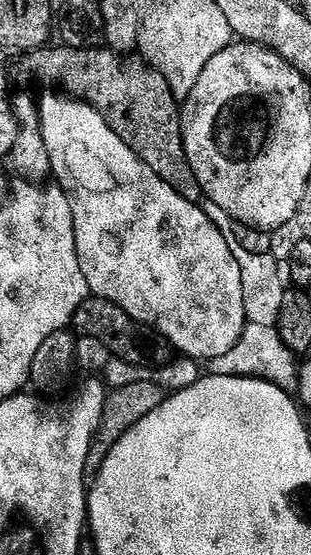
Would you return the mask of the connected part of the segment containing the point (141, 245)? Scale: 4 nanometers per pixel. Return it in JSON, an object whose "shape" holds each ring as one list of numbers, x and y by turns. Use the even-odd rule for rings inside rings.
{"shape":[[58,93,46,94,50,95,40,99,42,135,48,155,51,157,53,174,58,176,66,171,67,177,70,178,68,191,72,205,74,232,76,233,76,253,80,261,80,269,84,273,84,281,88,281,90,286,91,296,112,301,112,305,120,305,120,309,124,309,124,313,128,313,128,317,132,317,147,328,158,327,159,333,166,335,167,341,176,350,183,351,186,354,183,356,189,357,191,360,209,361,228,353,241,341,247,321,244,313,244,285,240,281,240,265,230,248,227,232,223,229,221,231,201,211,203,208,199,204,190,203,184,197,180,197,180,193,176,193,176,189,172,189,172,185,165,183,153,169,144,165,144,161,140,161,140,157,136,157,136,153,132,153,132,149,128,149,128,145,124,145,124,141,120,141,120,137,116,137,116,133,110,128,108,121,104,121,104,117,100,117,100,113,96,113,94,107,89,107,88,104,77,102,69,97,63,97]]}

